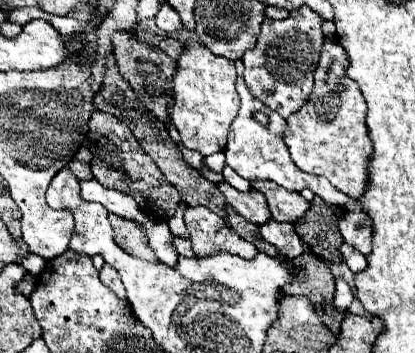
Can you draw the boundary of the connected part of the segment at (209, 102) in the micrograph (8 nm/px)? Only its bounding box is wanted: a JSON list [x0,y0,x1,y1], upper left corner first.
[171,42,239,156]

